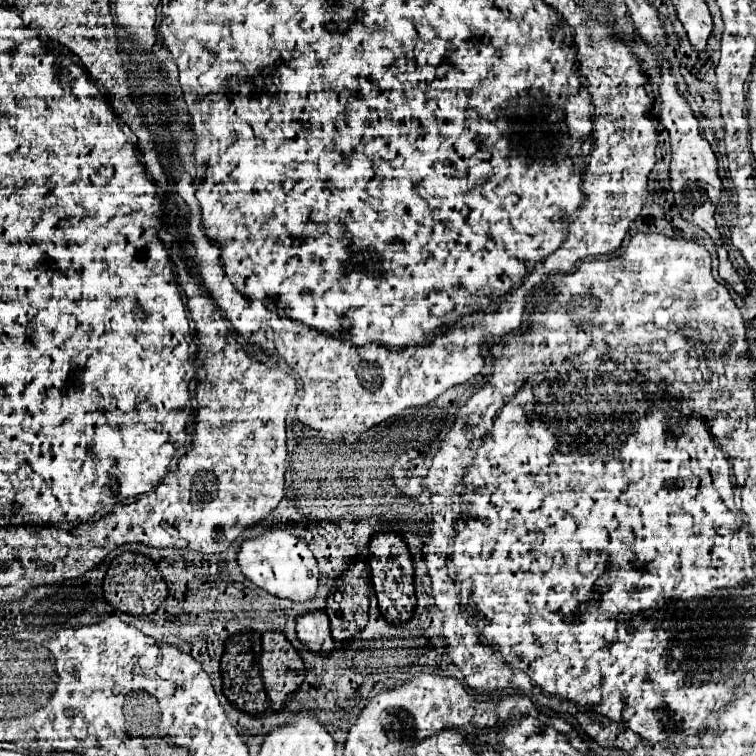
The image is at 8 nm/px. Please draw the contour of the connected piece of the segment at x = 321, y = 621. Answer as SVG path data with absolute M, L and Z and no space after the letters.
M324 609L308 611L296 617L296 633L302 643L306 643L314 651L332 651L334 639L330 631L330 619Z

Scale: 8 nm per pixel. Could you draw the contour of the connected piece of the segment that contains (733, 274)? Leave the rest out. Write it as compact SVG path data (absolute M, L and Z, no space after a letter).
M719 259L718 272L720 277L728 283L728 285L732 285L732 289L734 289L734 291L738 291L740 295L746 295L746 293L748 293L746 285L742 283L742 279L738 271L732 266L729 259Z

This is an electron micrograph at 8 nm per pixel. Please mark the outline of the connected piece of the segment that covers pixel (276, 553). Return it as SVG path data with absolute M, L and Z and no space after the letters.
M268 527L264 529L258 537L246 539L238 551L236 557L242 573L260 589L278 595L278 597L288 597L294 601L308 601L316 595L316 587L318 587L318 565L316 559L312 555L312 551L308 549L308 545L292 535L288 529L280 529L280 527Z

